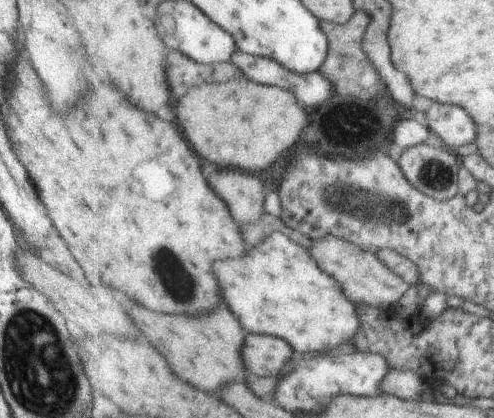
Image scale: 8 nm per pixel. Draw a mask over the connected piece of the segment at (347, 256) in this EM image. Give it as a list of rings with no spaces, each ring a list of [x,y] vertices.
[[[327,236],[313,240],[309,249],[318,265],[325,273],[331,274],[354,303],[365,302],[372,306],[381,306],[385,311],[393,306],[405,293],[408,283],[403,281],[392,269],[389,269],[372,251],[361,249],[344,238]]]

